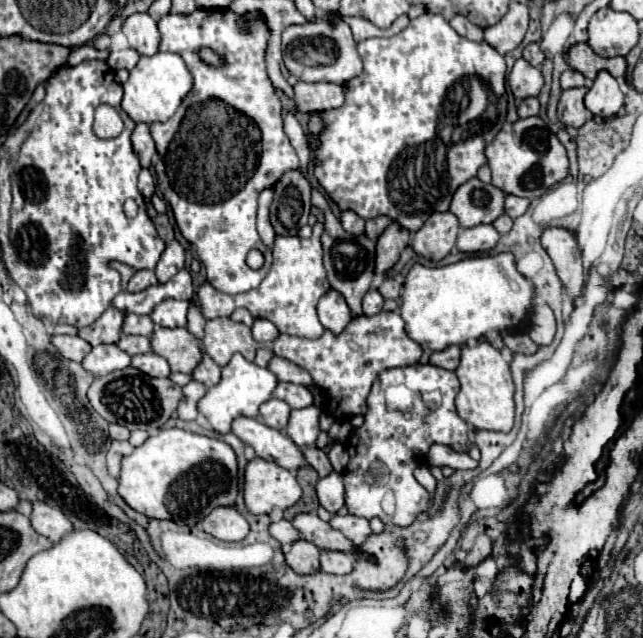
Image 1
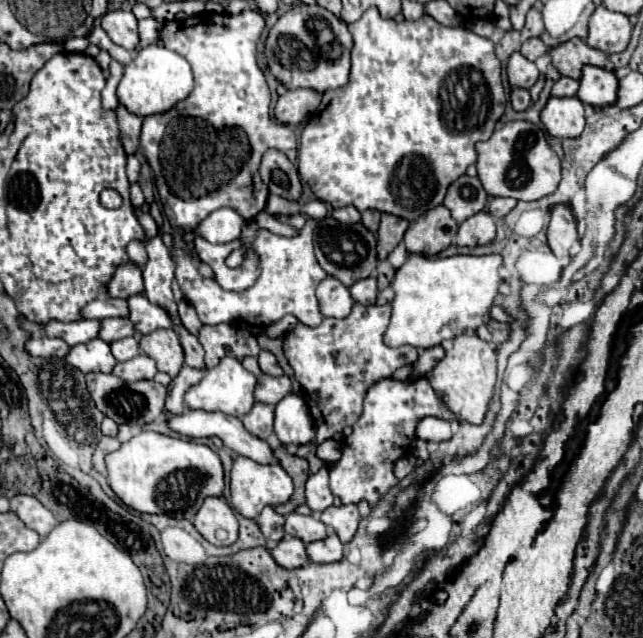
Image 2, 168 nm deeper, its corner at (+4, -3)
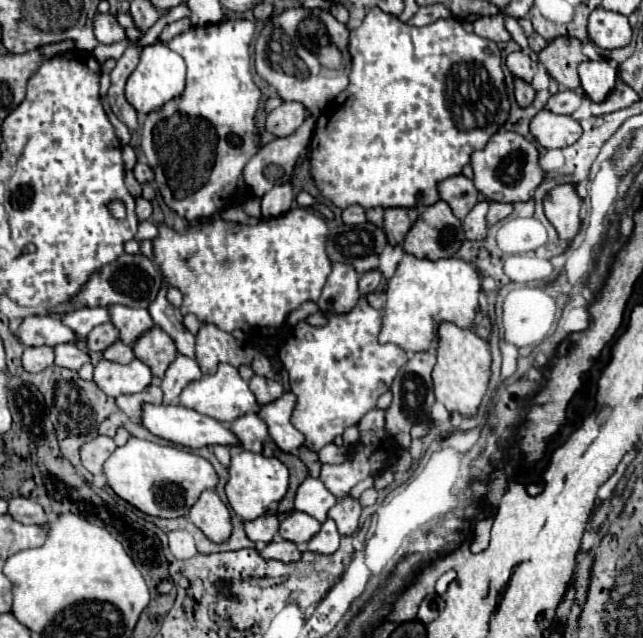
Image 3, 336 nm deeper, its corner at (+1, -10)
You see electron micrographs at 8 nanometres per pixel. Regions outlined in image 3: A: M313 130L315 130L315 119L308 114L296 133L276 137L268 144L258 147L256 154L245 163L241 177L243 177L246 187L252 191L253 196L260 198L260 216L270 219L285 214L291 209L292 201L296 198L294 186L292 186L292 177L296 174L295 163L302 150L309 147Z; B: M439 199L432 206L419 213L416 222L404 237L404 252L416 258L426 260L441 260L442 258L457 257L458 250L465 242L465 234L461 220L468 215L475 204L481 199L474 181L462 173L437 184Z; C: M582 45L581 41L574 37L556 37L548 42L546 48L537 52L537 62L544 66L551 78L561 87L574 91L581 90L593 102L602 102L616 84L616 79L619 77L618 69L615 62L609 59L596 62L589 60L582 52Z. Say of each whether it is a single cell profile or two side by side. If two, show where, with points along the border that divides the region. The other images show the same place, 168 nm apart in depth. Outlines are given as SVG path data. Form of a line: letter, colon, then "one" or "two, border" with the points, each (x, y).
A: two, border (293, 170), (288, 179), (274, 185), (259, 197)
B: two, border (439, 199), (443, 199), (460, 220)
C: two, border (588, 59), (585, 59), (577, 67), (580, 89)

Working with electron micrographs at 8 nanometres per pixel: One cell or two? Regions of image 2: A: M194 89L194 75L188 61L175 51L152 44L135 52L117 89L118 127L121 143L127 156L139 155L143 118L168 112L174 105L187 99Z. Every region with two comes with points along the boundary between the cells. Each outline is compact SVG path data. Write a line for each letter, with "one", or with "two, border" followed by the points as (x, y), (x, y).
A: two, border (118, 105), (124, 106), (130, 112), (142, 118)

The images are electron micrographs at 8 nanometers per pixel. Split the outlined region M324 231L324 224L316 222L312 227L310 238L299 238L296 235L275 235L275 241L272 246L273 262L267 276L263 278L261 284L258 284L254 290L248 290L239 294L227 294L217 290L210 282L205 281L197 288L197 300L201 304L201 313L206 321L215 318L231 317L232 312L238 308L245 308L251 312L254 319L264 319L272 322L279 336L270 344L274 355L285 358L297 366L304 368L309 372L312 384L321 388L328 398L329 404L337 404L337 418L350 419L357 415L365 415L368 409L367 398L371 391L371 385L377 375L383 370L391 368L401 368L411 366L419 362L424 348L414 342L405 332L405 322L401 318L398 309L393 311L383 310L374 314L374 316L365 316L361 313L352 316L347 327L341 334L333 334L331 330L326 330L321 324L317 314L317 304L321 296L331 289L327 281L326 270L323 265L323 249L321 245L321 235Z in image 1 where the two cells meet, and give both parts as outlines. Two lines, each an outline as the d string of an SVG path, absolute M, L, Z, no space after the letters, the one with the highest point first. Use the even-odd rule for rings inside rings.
M317 221L312 227L310 238L303 239L296 235L275 235L271 269L254 290L233 295L217 290L208 281L203 282L197 288L196 296L206 321L231 317L235 309L245 308L251 312L254 319L272 322L280 333L310 339L321 337L325 328L318 318L317 304L321 296L331 289L323 265L321 245L323 231L324 224Z
M398 309L393 311L383 310L378 312L378 314L374 314L374 316L365 316L363 313L352 316L349 324L347 324L347 327L343 329L341 334L333 334L331 330L325 329L321 337L310 339L280 333L271 342L270 348L273 350L274 355L285 358L285 360L289 360L304 368L306 372L309 372L312 384L321 388L327 394L329 404L331 402L337 404L337 412L339 414L336 414L336 416L342 419L350 419L359 414L366 414L368 409L366 400L371 391L371 385L373 385L373 381L380 372L391 368L411 366L419 362L424 351L420 344L417 344L417 342L414 342L407 336L405 322L403 322Z

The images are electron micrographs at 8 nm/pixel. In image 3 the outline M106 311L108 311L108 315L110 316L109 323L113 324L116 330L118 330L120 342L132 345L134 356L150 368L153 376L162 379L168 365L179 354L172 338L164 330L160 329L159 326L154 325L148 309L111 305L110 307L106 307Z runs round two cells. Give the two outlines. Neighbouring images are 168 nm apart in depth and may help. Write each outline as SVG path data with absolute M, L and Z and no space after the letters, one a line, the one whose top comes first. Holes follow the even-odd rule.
M111 305L106 307L106 311L110 316L109 323L116 327L119 340L123 344L132 345L140 334L155 326L148 309L145 308Z
M156 325L136 338L132 343L132 350L134 356L150 368L153 376L160 379L166 373L168 365L179 354L172 338Z

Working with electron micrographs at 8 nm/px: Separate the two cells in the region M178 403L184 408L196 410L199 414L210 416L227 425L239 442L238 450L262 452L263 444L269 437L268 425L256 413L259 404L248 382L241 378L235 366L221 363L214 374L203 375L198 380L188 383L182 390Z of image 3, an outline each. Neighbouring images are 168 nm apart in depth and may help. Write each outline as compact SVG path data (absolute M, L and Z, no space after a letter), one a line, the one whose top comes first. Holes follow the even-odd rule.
M225 363L219 364L214 374L203 375L198 380L188 383L182 390L178 403L184 408L215 418L227 426L244 414L256 412L259 407L248 382L241 378L235 366Z
M256 412L244 414L228 425L229 430L239 442L238 450L261 453L263 444L267 441L268 425L264 419L259 418Z

